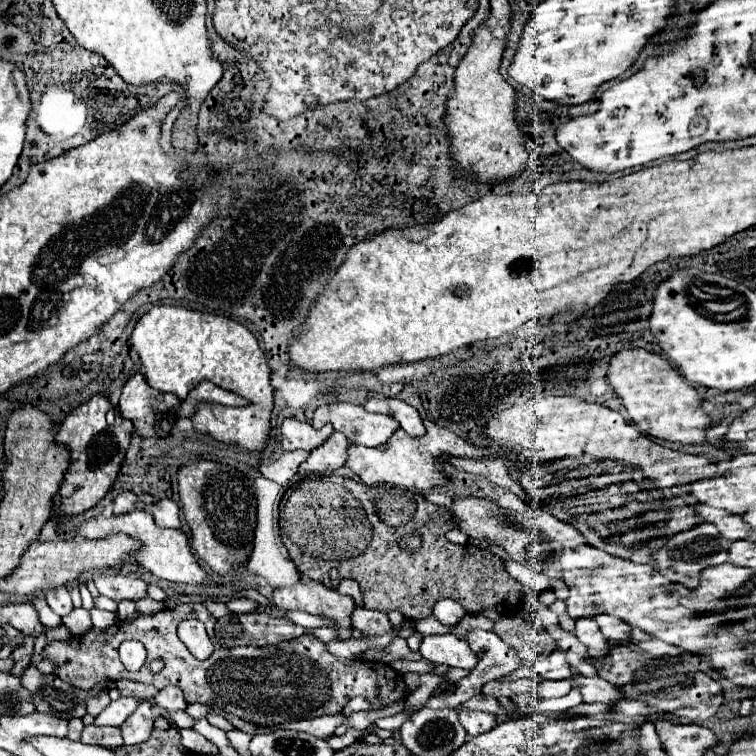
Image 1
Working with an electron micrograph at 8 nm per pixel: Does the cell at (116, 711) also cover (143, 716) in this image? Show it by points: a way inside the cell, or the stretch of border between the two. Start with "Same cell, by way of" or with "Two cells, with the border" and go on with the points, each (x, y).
Two cells, with the border (120, 727), (123, 725), (123, 722), (125, 722), (125, 720), (128, 718), (128, 715), (131, 715), (137, 709), (138, 701)

